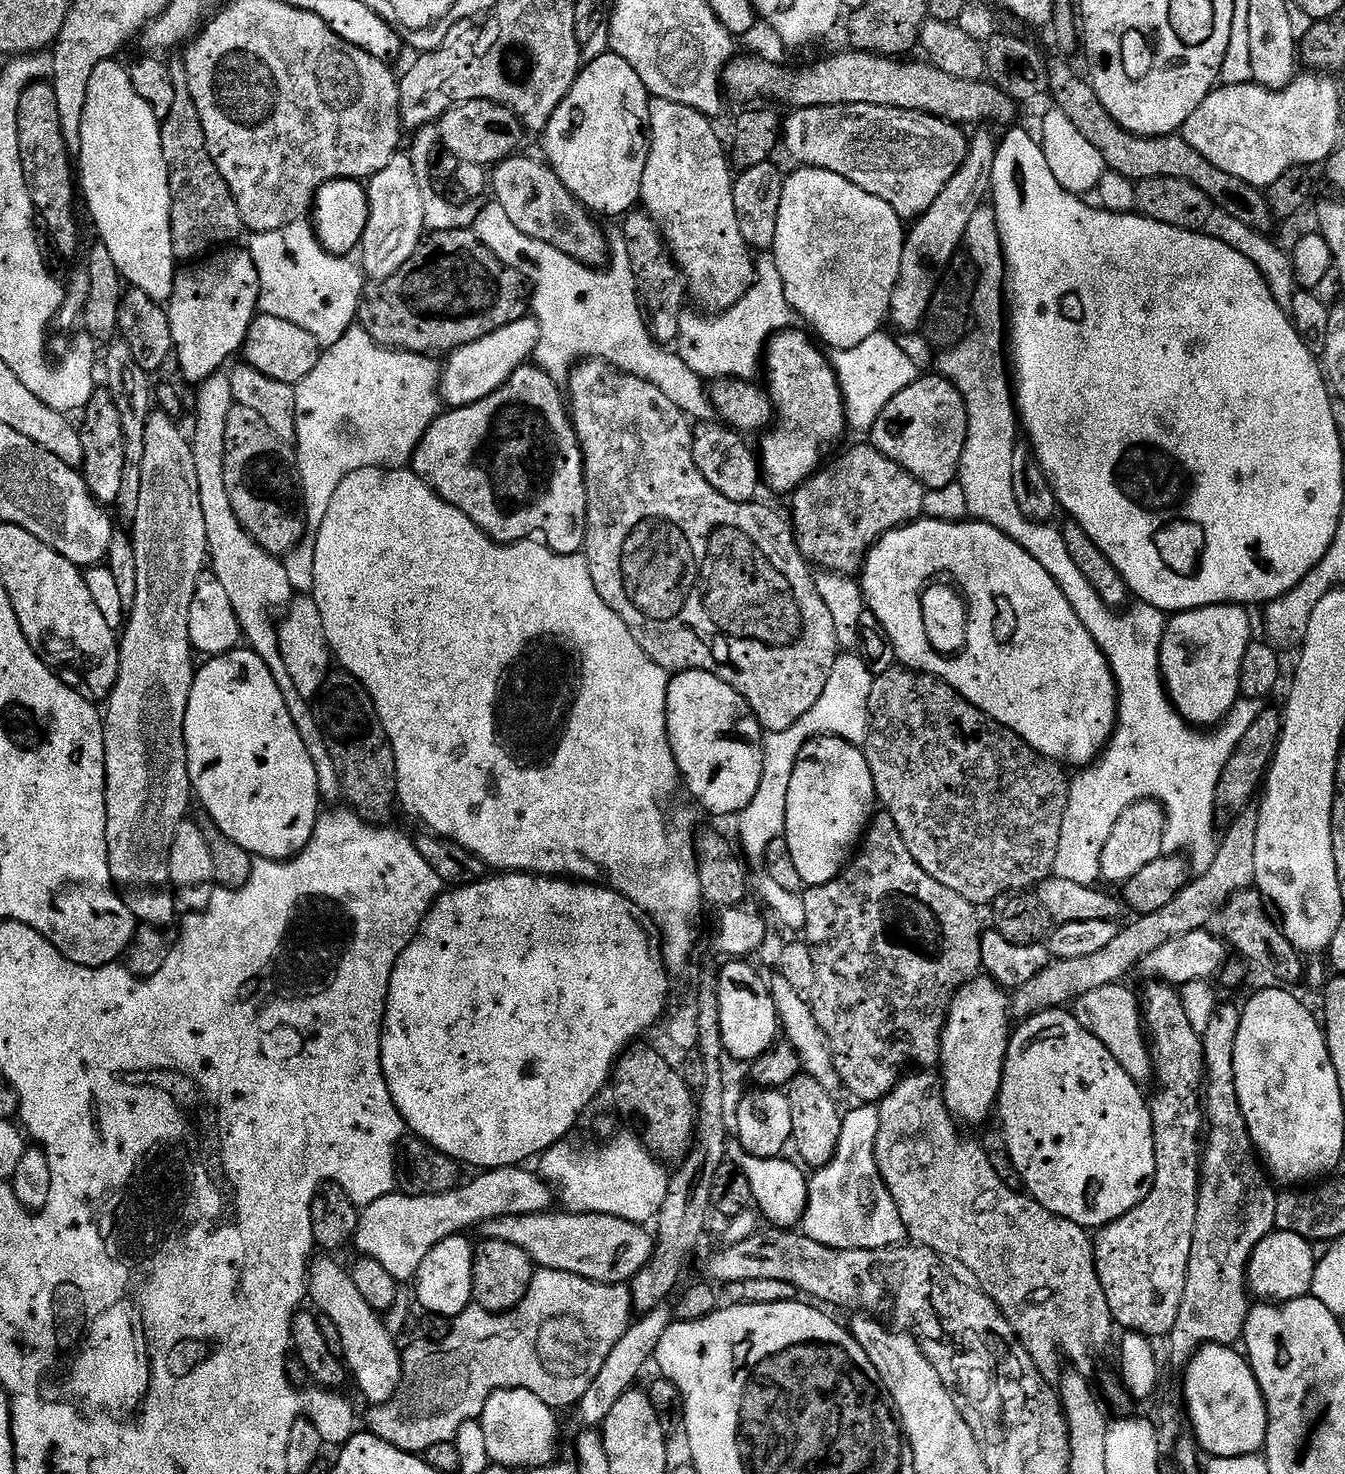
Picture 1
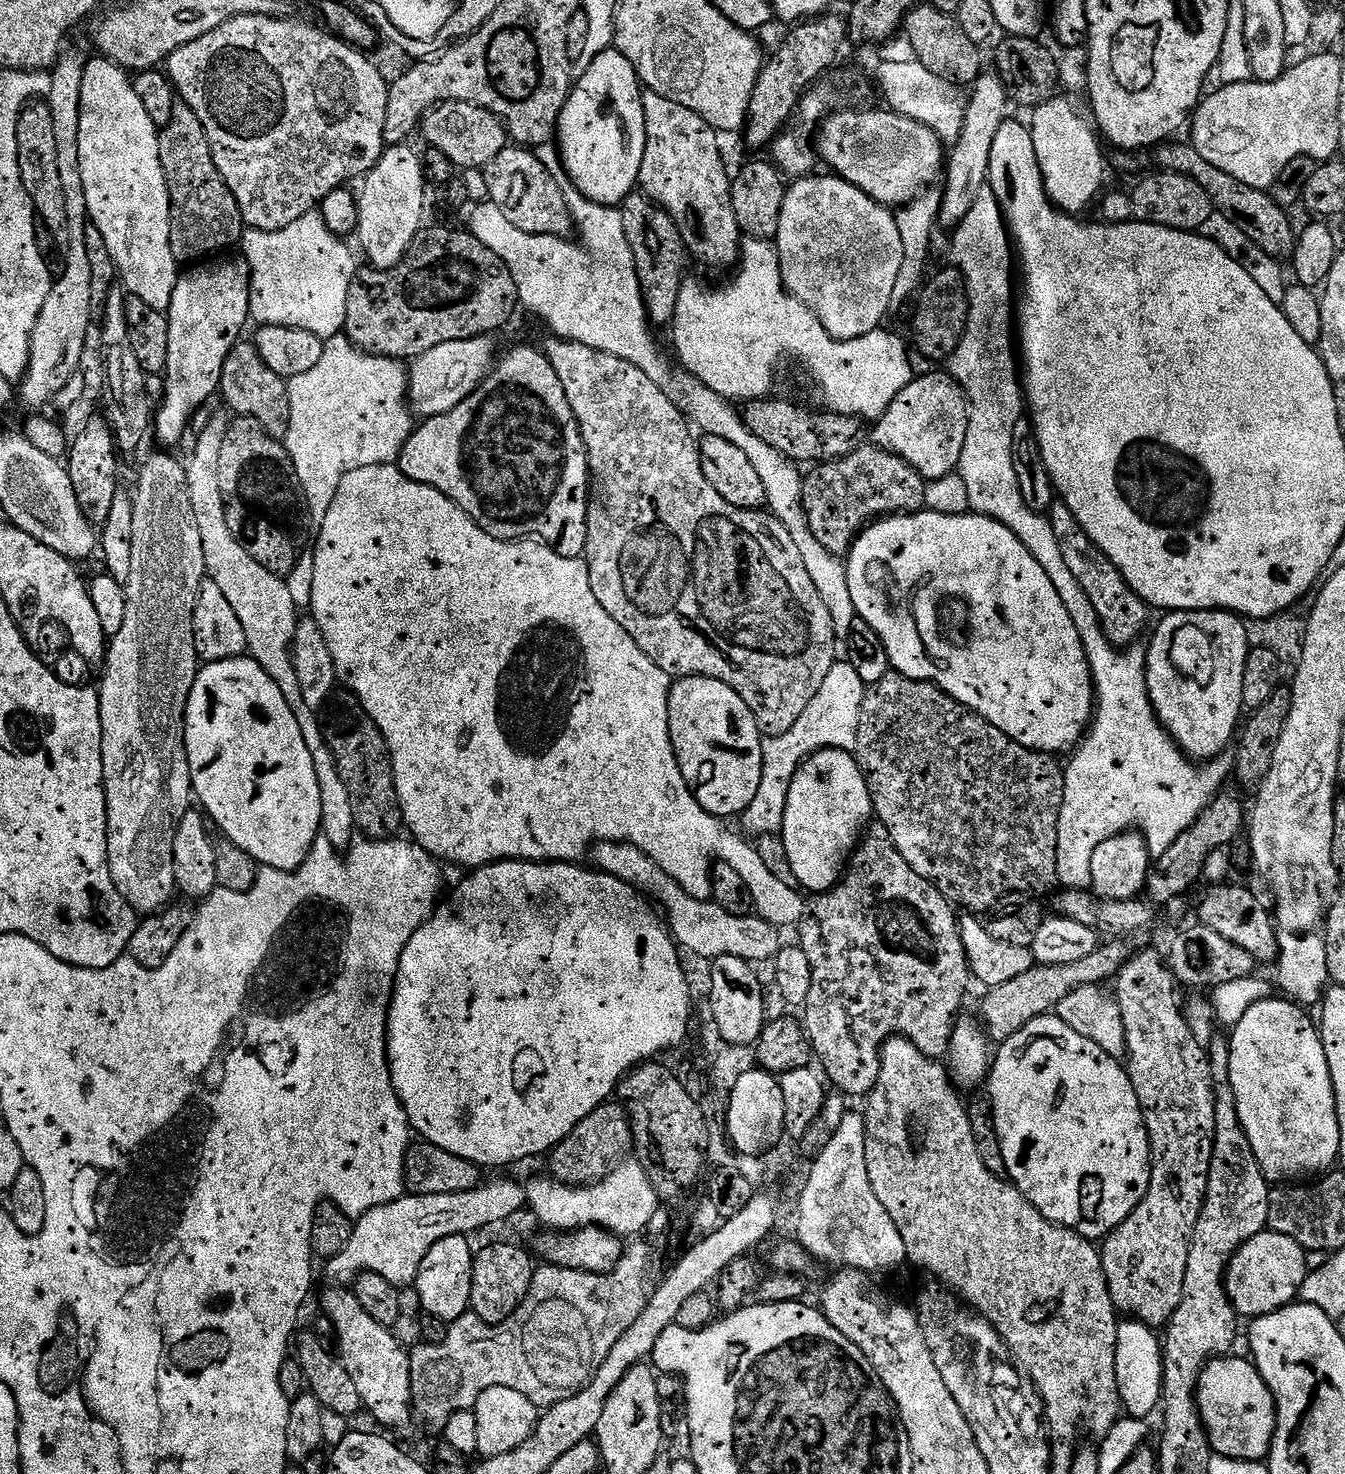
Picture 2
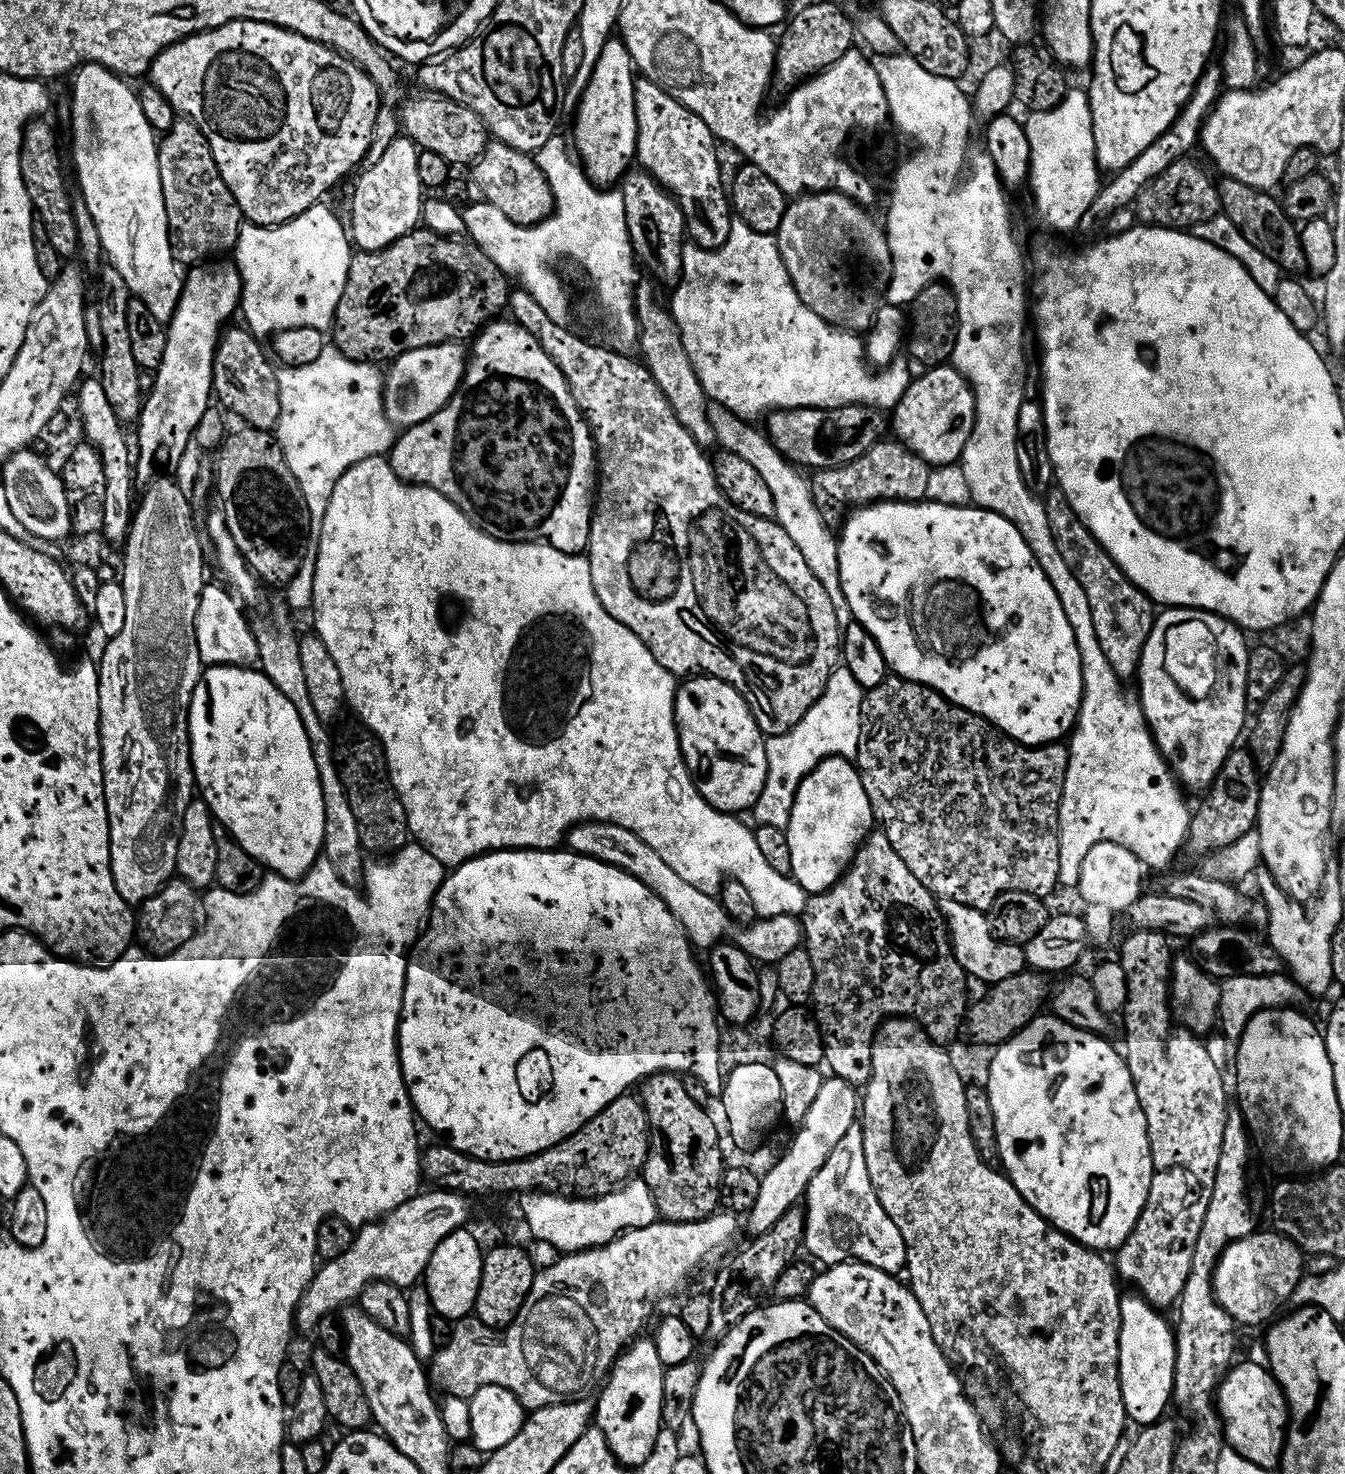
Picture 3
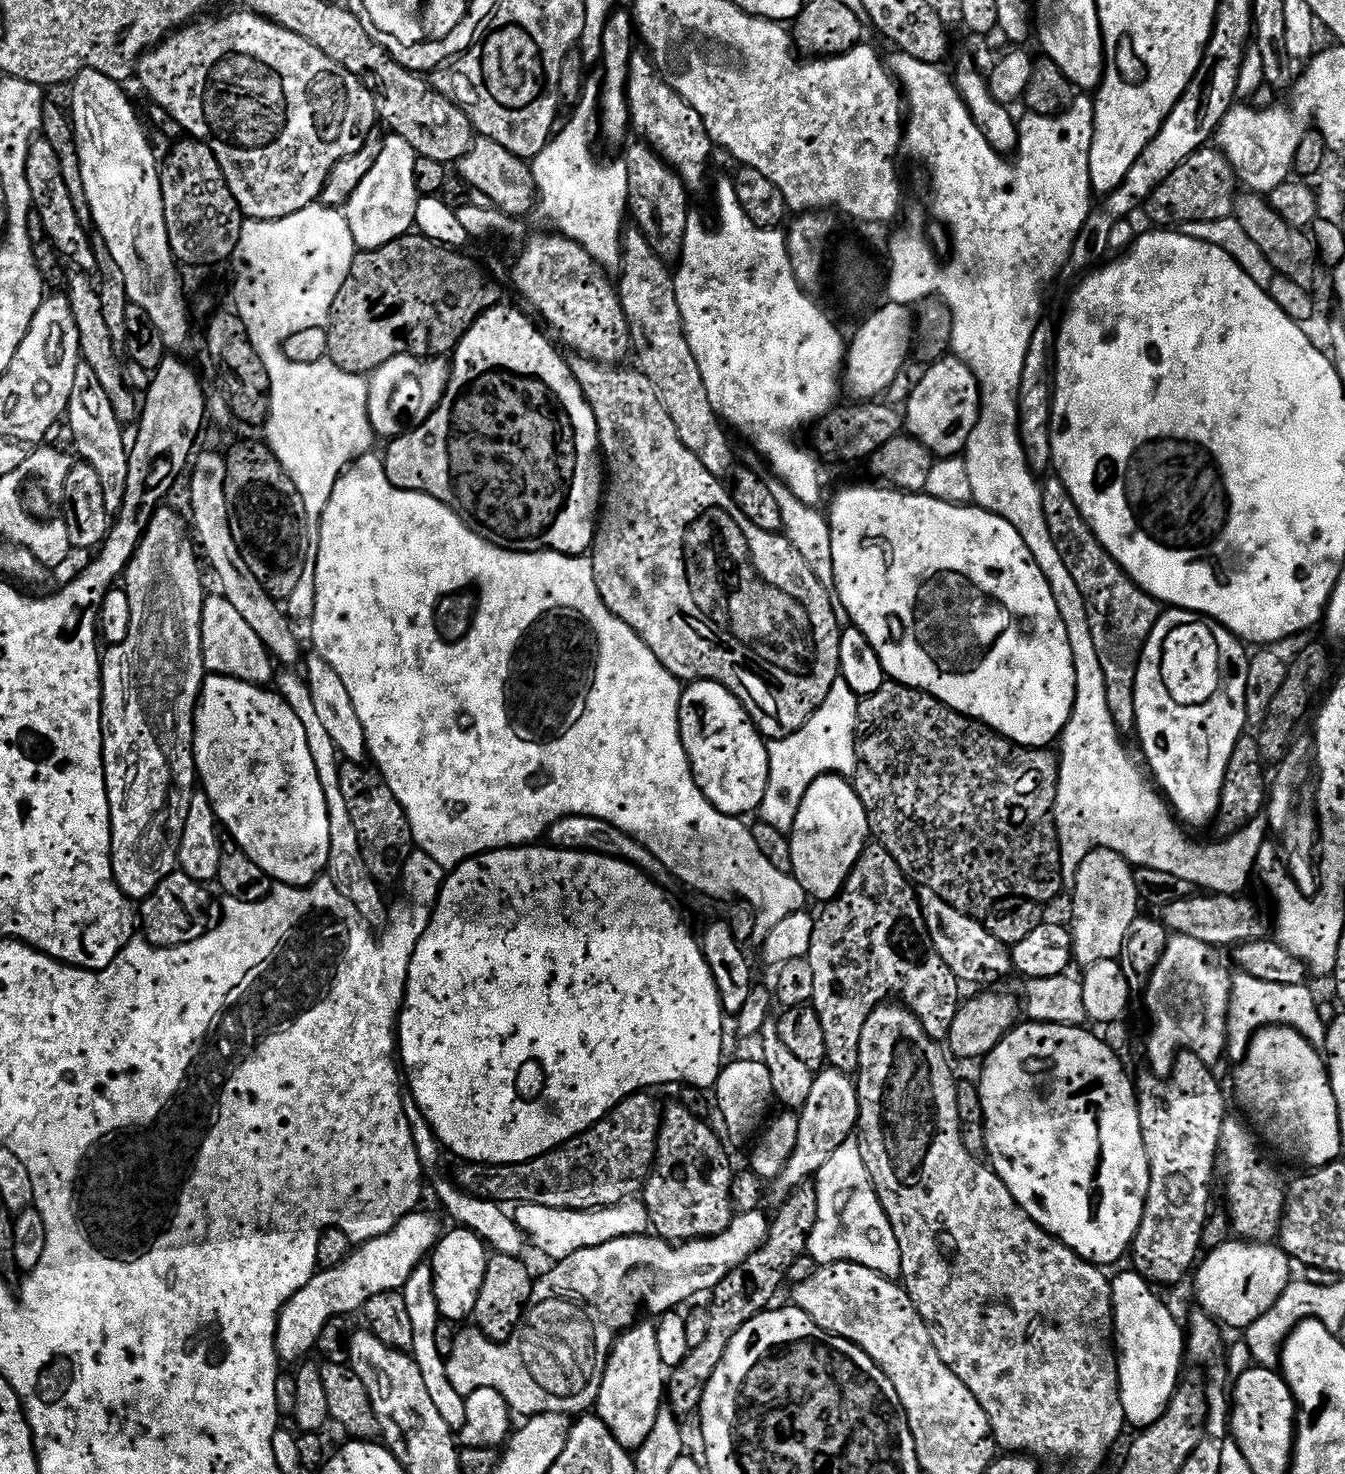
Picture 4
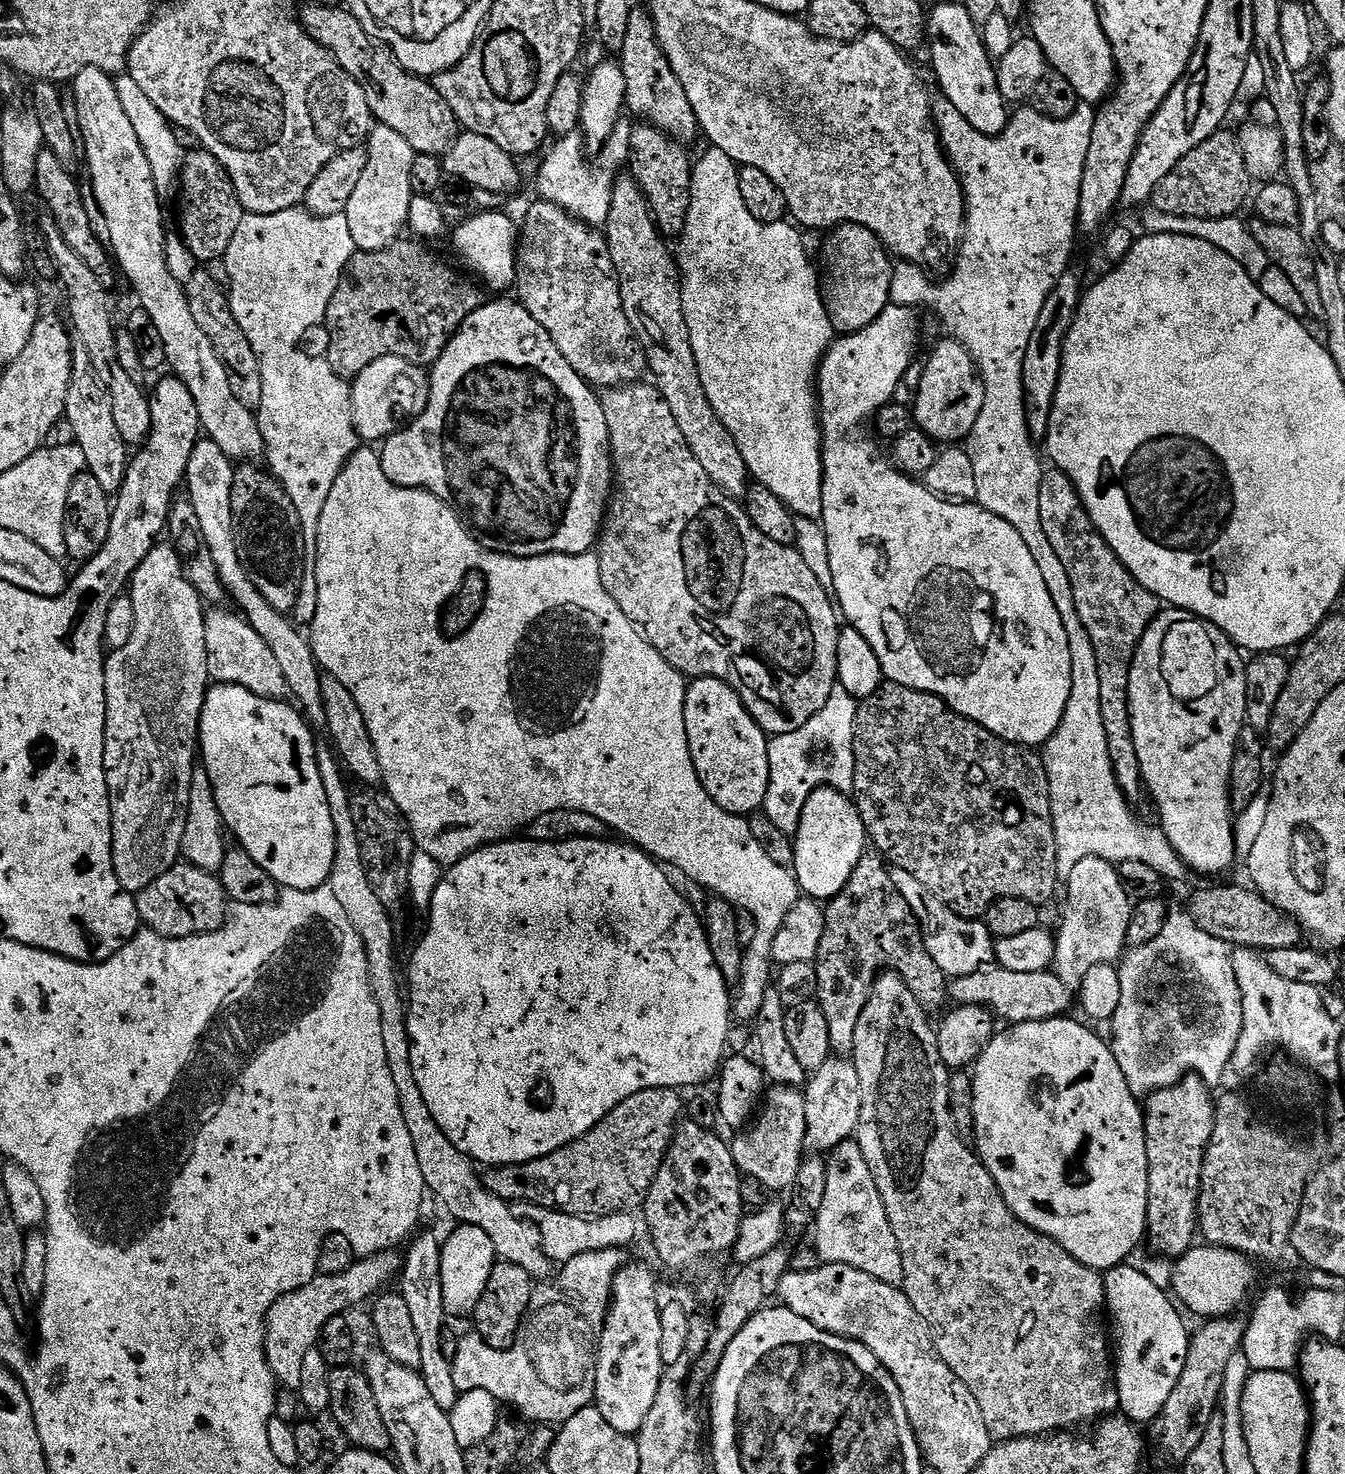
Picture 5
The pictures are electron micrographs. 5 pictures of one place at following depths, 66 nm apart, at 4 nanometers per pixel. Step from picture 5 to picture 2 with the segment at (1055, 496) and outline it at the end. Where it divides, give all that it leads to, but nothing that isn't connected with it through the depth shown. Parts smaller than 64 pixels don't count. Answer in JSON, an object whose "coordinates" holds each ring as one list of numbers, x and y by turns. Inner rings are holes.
{"coordinates":[[1063,502,1053,503,1046,515,1052,523,1054,538,1058,538,1058,546,1062,546,1062,558,1066,558,1066,566,1074,570,1074,578,1078,578,1082,590,1086,590,1086,596,1094,602,1096,616,1108,640,1117,646,1128,646,1139,641,1136,639,1148,624,1150,605,1128,585,1118,566,1114,566,1112,559,1086,534,1082,522,1074,518,1074,510,1070,510,1070,506]]}

